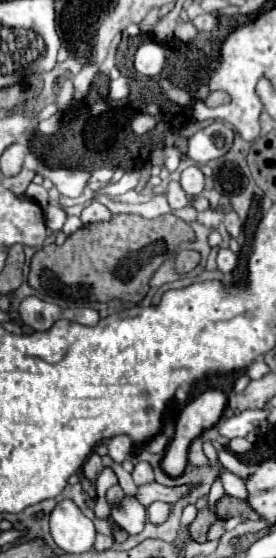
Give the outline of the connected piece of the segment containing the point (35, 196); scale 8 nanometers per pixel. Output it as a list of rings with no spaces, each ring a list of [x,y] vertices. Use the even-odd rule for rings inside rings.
[[[30,183],[28,189],[26,189],[26,197],[34,203],[38,203],[42,209],[46,209],[48,205],[48,191],[42,187],[42,185],[36,185],[36,183]]]

